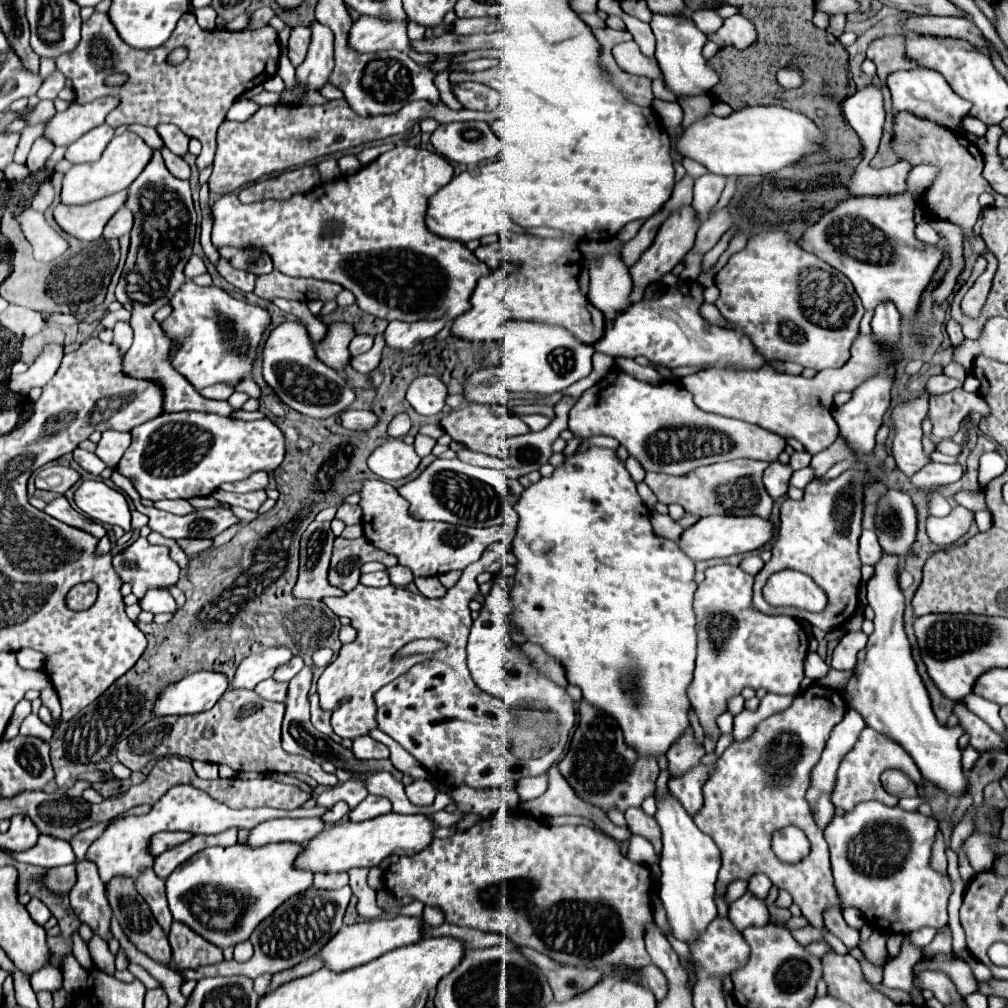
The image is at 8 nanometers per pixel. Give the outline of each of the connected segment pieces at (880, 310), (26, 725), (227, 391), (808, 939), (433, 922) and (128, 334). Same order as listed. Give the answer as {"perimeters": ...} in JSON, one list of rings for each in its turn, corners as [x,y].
{"perimeters":[[[[883,301],[875,307],[871,327],[873,327],[873,333],[879,343],[897,347],[897,343],[901,339],[901,327],[899,327],[899,311],[893,303]]],[[[31,713],[29,717],[25,717],[25,721],[21,725],[21,735],[35,735],[35,737],[41,737],[41,739],[49,741],[51,735],[53,735],[53,729],[47,727],[37,715]]],[[[215,383],[211,387],[201,389],[199,393],[203,397],[209,397],[209,399],[229,399],[231,397],[231,391],[233,391],[233,387],[229,383]]],[[[805,925],[805,927],[801,927],[801,929],[793,929],[793,931],[791,931],[791,935],[793,935],[801,945],[815,943],[815,941],[823,941],[825,933],[827,933],[825,927],[817,929],[817,927],[813,927],[813,925]]],[[[425,906],[423,910],[423,918],[429,926],[439,926],[444,923],[444,913],[437,907]]],[[[117,323],[113,327],[113,345],[119,349],[119,351],[127,351],[131,347],[131,339],[133,339],[133,331],[129,327],[129,323]]]]}

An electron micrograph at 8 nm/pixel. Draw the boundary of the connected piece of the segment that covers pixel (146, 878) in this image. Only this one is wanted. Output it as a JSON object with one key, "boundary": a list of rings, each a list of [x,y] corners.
{"boundary":[[[145,871],[145,875],[141,875],[141,879],[137,879],[135,885],[137,885],[137,891],[141,893],[141,897],[147,901],[155,921],[161,925],[161,929],[165,933],[169,933],[173,917],[165,903],[165,881],[157,879],[157,875],[153,875],[153,871]]]}

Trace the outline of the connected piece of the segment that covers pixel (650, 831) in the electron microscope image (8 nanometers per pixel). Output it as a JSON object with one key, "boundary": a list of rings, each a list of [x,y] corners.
{"boundary":[[[631,807],[625,811],[625,819],[631,833],[643,835],[647,841],[651,841],[651,845],[655,847],[655,853],[661,853],[661,830],[653,816],[643,813],[641,807]]]}

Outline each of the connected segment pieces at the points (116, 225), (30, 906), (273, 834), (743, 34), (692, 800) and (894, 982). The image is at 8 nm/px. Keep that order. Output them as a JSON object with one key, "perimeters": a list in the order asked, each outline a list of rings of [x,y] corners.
{"perimeters":[[[[119,209],[109,223],[103,229],[103,237],[105,239],[119,239],[121,235],[129,233],[129,227],[133,227],[133,215],[127,209]]],[[[31,897],[31,901],[27,903],[27,911],[29,911],[29,915],[33,917],[33,921],[39,923],[39,925],[45,925],[45,921],[51,917],[49,909],[47,909],[37,897]]],[[[269,819],[253,829],[249,829],[249,835],[245,841],[239,841],[247,847],[263,847],[267,843],[305,843],[311,839],[311,835],[317,835],[325,823],[315,819]]],[[[733,15],[725,19],[719,31],[709,35],[711,41],[715,41],[719,47],[733,45],[737,49],[745,49],[755,41],[755,27],[741,15]]],[[[715,763],[695,765],[679,777],[669,779],[669,791],[681,801],[689,815],[695,815],[703,803],[703,785],[715,771]]],[[[903,935],[901,951],[895,959],[891,959],[885,965],[885,973],[883,973],[883,981],[881,981],[885,987],[908,991],[912,996],[912,1002],[916,1005],[925,1003],[921,991],[913,989],[913,967],[915,967],[915,963],[921,961],[921,957],[923,957],[923,949],[921,947],[917,949],[909,941],[909,935]]]]}

